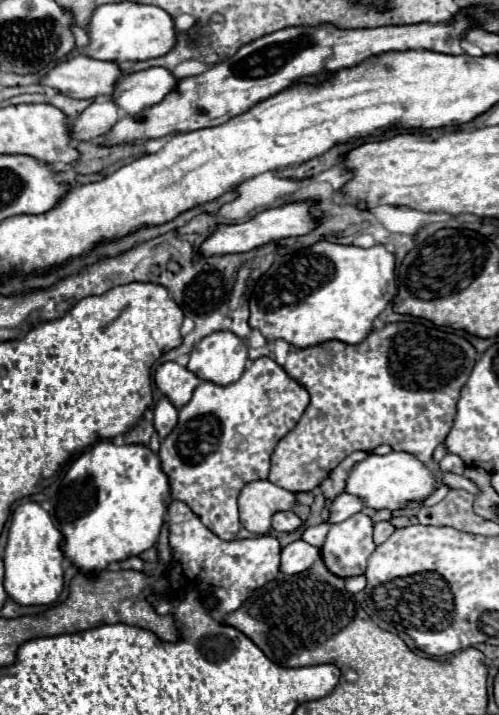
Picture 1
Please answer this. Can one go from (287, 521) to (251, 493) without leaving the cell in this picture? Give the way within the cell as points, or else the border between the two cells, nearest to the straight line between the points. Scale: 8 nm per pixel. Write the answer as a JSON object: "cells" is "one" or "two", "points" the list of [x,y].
{"cells":"two","points":[[272,532],[272,516],[276,512],[293,509]]}

